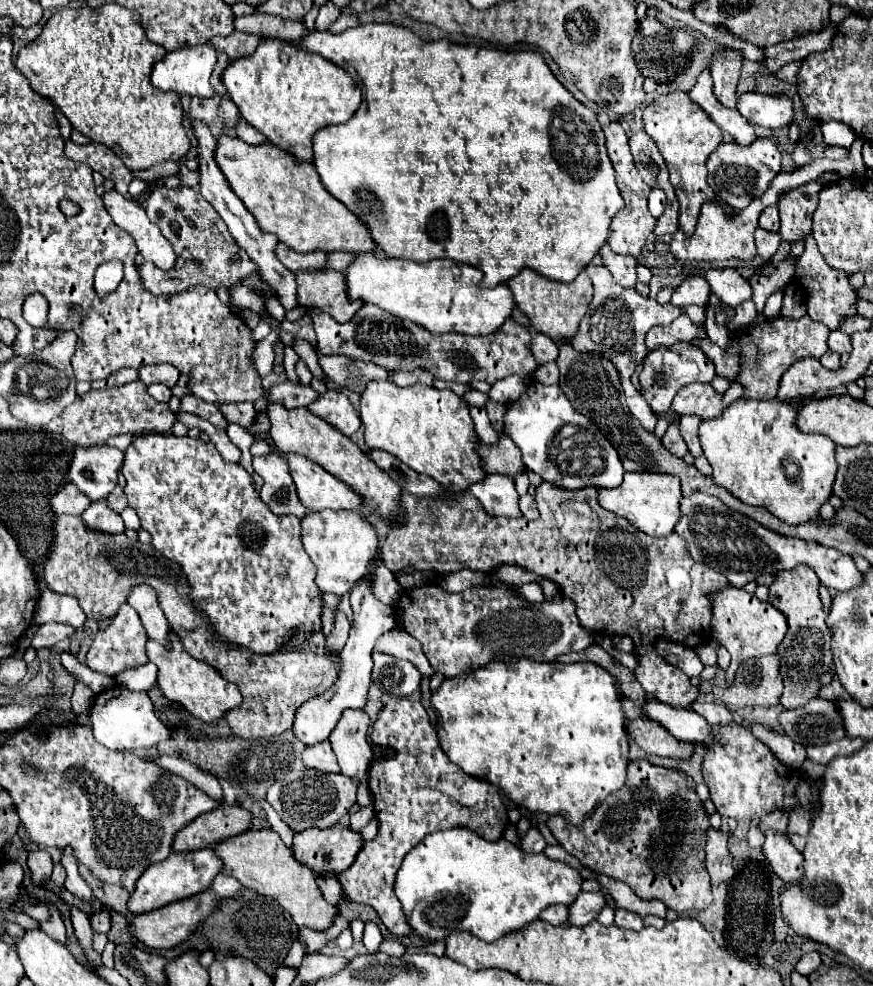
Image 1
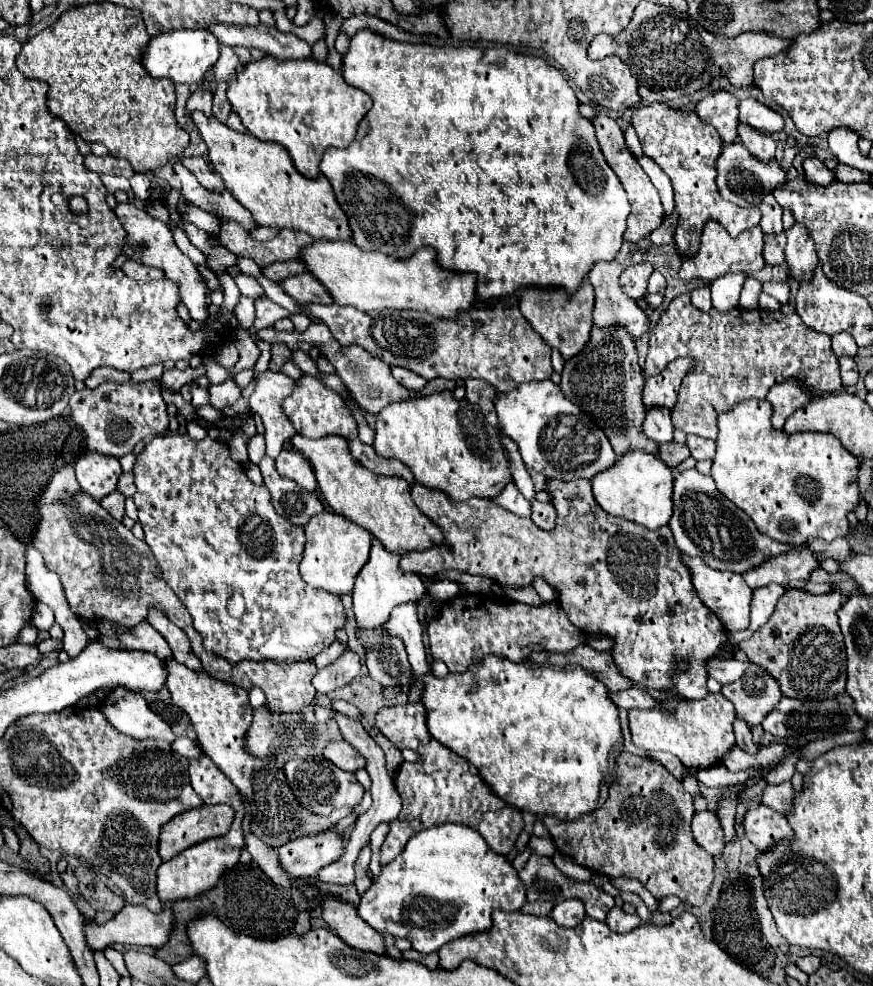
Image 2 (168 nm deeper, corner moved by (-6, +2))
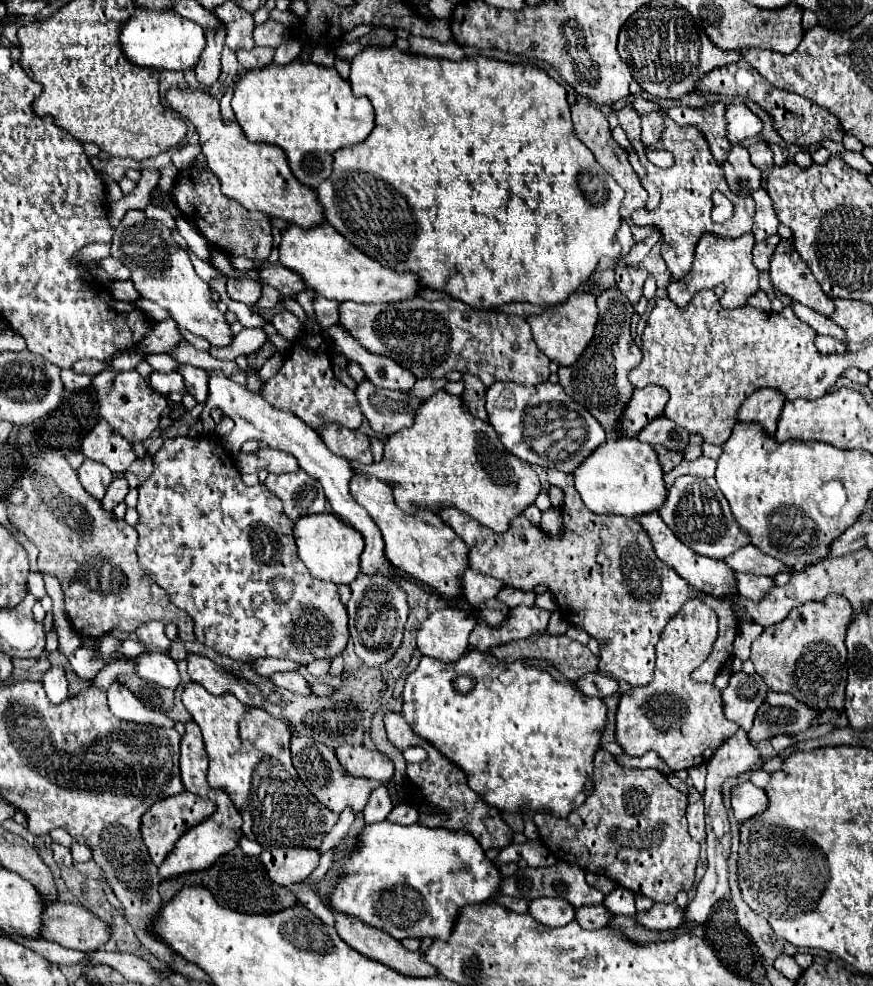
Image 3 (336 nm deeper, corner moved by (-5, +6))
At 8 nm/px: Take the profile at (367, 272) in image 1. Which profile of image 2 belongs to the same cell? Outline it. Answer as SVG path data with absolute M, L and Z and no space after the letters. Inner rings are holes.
M313 241L305 249L299 251L299 261L305 265L307 273L311 273L333 297L337 305L353 305L359 311L373 311L373 309L413 309L413 311L427 311L431 315L453 319L459 311L467 311L477 303L475 297L475 283L477 277L471 273L455 273L445 271L435 263L435 251L421 247L407 261L397 261L379 251L361 251L351 241Z

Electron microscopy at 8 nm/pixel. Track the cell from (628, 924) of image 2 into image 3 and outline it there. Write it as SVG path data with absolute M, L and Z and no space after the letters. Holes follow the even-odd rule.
M592 905L590 909L576 909L576 919L584 929L604 929L614 919L604 905Z

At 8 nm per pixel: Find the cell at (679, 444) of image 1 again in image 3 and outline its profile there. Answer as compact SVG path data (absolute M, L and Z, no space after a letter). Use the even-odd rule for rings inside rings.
M656 445L654 449L656 449L656 453L658 453L658 459L660 459L660 463L662 463L664 473L668 473L670 469L674 469L674 467L682 461L682 455L680 455L680 453L670 451L670 449L662 447L662 445Z

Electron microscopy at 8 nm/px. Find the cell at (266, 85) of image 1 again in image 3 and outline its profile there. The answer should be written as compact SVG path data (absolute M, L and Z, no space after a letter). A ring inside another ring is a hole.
M292 61L288 65L270 63L262 69L246 71L234 87L232 109L236 113L236 121L250 141L264 141L278 145L286 157L294 177L308 185L318 187L332 173L332 153L342 147L350 147L362 143L374 129L374 107L368 97L356 97L334 67L314 65L310 61Z

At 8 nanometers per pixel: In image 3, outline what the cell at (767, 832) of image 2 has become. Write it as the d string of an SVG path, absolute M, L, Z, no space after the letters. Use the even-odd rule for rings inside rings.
M734 783L732 785L732 809L738 823L744 823L768 809L768 795L756 785Z

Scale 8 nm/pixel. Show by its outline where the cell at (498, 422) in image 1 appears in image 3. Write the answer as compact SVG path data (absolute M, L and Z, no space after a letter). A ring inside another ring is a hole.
M466 373L464 375L464 393L462 393L462 399L466 401L468 409L474 413L474 417L480 417L482 421L488 421L488 413L484 409L484 385L478 377Z

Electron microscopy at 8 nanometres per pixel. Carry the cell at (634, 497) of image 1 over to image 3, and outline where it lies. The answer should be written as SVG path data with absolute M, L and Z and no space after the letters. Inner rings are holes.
M622 437L620 441L608 439L602 449L596 449L574 471L574 485L592 513L614 513L632 519L658 511L668 495L664 471L654 447L640 443L636 437Z

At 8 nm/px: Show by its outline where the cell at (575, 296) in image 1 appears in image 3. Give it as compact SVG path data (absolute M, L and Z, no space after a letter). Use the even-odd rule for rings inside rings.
M578 291L573 293L565 303L552 305L544 309L544 313L540 315L528 315L526 321L532 327L532 337L536 345L550 361L556 361L564 367L572 365L582 355L582 351L586 349L586 345L594 335L594 327L598 321L596 297L588 291Z

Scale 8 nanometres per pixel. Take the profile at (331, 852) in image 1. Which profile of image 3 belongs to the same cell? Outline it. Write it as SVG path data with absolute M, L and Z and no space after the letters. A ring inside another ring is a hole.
M306 847L264 849L260 857L268 877L282 887L290 887L294 883L306 881L308 875L318 867L320 849Z

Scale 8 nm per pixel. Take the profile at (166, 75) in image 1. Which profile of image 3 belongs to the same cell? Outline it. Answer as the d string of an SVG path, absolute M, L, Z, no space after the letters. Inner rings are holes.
M136 9L134 17L122 29L122 51L126 59L140 67L152 69L172 69L172 71L190 71L200 61L202 51L206 49L206 35L200 25L186 21L178 13L156 13Z

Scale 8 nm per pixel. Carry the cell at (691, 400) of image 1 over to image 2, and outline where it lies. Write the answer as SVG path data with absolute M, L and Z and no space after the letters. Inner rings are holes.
M683 293L675 297L669 307L663 311L657 325L651 329L649 335L649 353L645 359L643 375L651 377L661 373L671 361L677 357L689 357L691 359L691 371L685 375L679 391L679 399L675 409L671 411L673 427L685 431L687 435L699 435L705 439L717 437L717 417L719 413L731 411L737 403L747 399L765 399L767 391L783 383L787 379L797 379L801 387L813 391L813 397L825 391L837 391L841 387L839 377L839 361L831 351L831 337L825 333L815 333L813 329L807 329L803 321L799 321L797 313L783 315L781 311L765 311L765 309L731 309L727 313L721 313L717 309L711 309L709 313L693 307L689 293Z

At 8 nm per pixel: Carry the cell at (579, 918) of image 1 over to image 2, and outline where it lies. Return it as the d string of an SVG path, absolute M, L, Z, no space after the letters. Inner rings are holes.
M567 899L563 903L553 905L549 917L561 927L575 927L575 925L579 925L585 919L585 909L583 909L581 901Z

